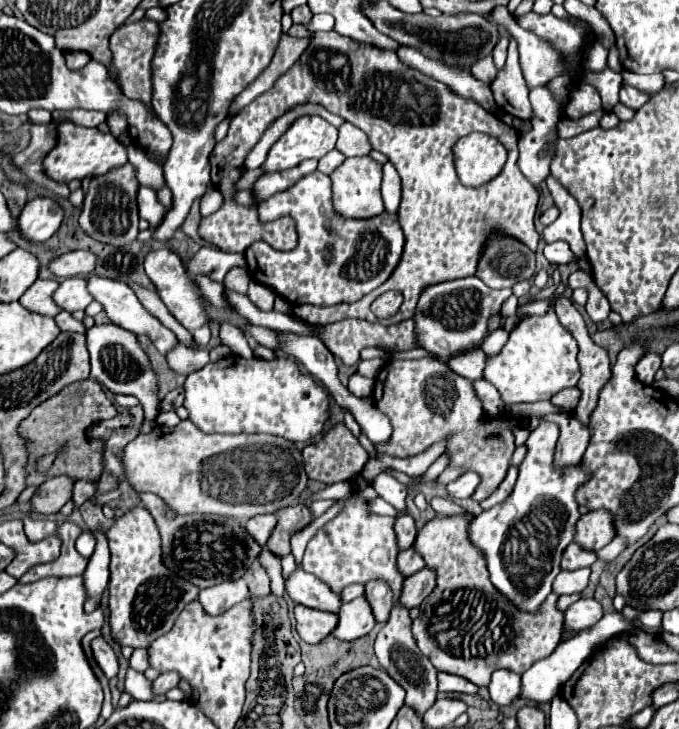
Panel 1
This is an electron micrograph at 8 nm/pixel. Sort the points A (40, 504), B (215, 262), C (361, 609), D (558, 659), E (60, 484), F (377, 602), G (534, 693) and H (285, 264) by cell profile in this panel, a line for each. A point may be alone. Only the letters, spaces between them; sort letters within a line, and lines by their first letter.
A E
B
C
D G
F
H

